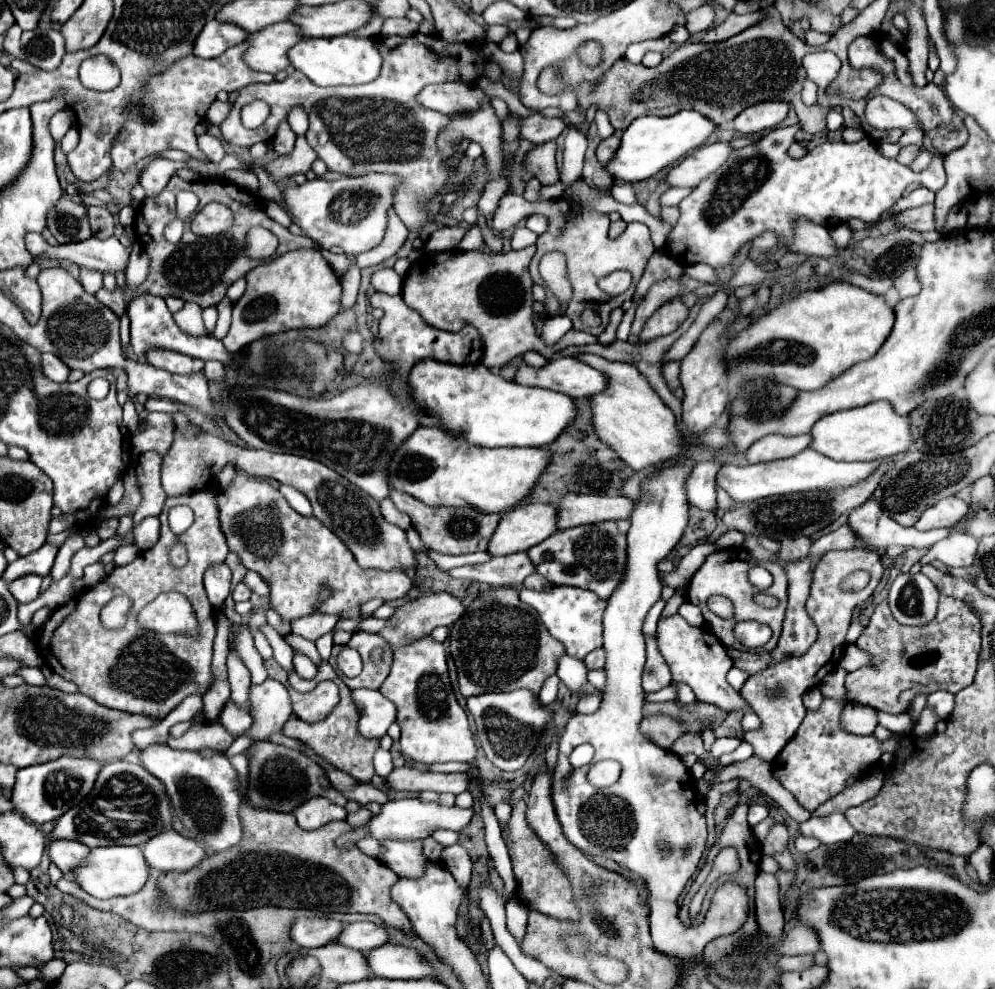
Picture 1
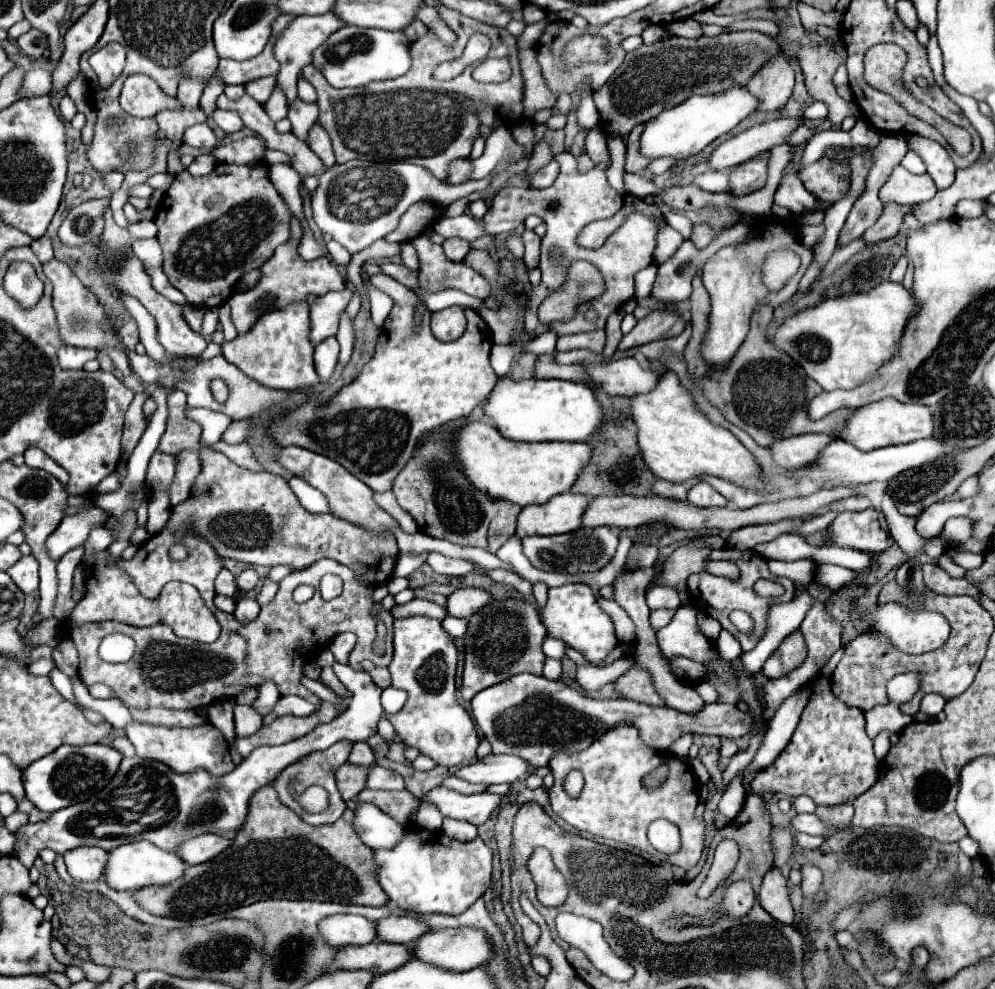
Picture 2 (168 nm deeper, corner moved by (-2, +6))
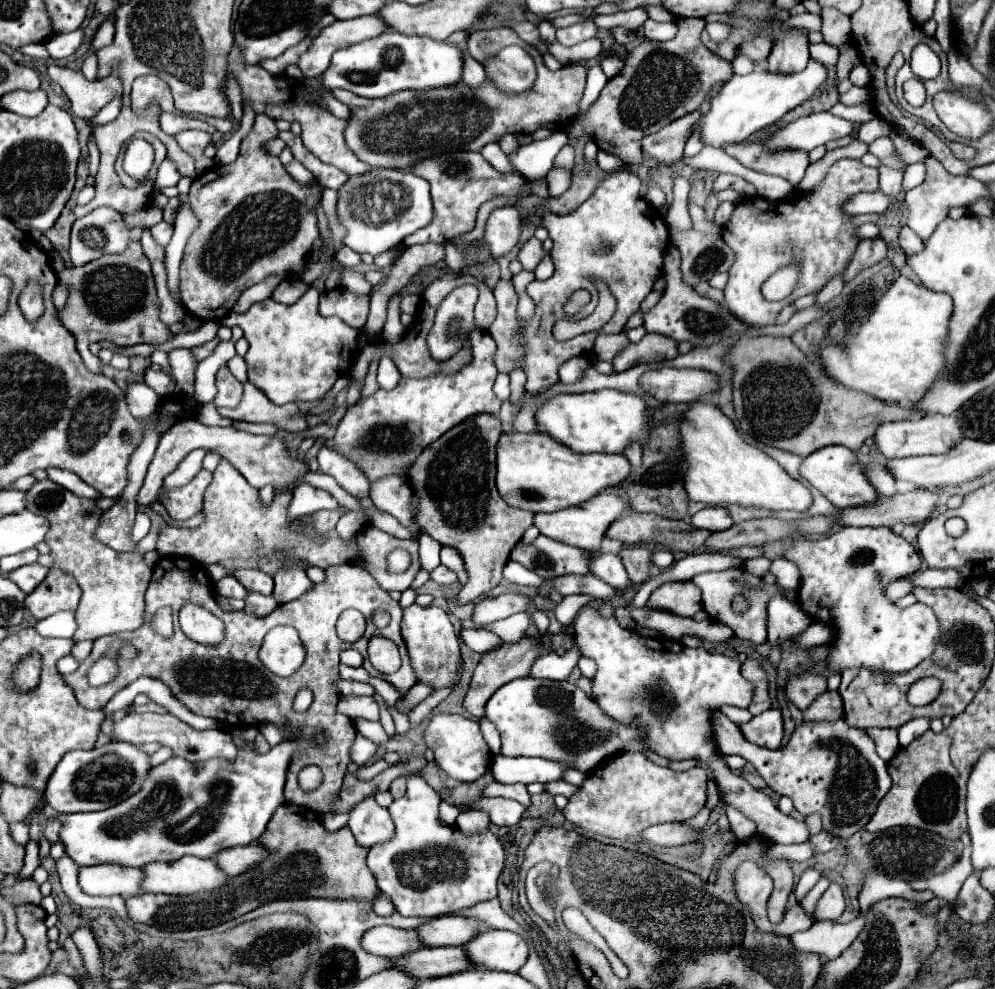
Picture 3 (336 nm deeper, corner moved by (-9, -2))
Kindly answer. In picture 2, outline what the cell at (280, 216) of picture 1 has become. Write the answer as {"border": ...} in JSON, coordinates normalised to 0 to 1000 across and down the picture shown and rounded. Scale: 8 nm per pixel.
{"border":[[[292,218],[290,231],[292,231],[292,241],[286,247],[282,247],[276,253],[276,257],[260,271],[262,273],[260,285],[252,293],[236,295],[228,303],[232,309],[232,324],[240,338],[248,338],[264,317],[284,313],[294,305],[309,305],[313,299],[327,299],[329,295],[347,291],[339,269],[331,261],[319,261],[319,263],[309,265],[301,259],[298,249],[301,249],[301,241],[303,241],[303,229],[296,218]]]}

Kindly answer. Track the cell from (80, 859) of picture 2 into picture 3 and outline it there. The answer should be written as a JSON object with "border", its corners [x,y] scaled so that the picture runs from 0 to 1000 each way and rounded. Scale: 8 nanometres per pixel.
{"border":[[[101,874],[80,878],[80,896],[92,906],[137,906],[143,902],[145,882],[141,878]]]}

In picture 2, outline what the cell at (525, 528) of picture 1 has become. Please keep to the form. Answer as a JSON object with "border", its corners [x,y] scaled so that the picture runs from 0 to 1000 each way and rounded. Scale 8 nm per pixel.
{"border":[[[560,499],[548,510],[528,512],[520,522],[518,540],[530,542],[556,542],[576,538],[584,532],[584,520],[592,510],[592,502],[584,499]]]}

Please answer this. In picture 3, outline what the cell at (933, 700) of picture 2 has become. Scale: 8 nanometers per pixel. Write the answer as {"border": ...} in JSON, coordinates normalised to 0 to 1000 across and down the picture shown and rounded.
{"border":[[[921,726],[921,728],[915,728],[913,732],[905,734],[903,736],[905,754],[913,754],[917,748],[921,748],[923,744],[927,744],[933,736],[935,736],[935,728],[933,726]]]}

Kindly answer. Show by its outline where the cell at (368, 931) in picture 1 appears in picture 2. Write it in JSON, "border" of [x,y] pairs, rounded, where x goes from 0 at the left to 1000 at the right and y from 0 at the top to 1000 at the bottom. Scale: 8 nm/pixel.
{"border":[[[391,926],[383,928],[377,934],[377,946],[383,952],[393,954],[409,954],[411,950],[417,950],[419,946],[429,942],[429,936],[413,926]]]}

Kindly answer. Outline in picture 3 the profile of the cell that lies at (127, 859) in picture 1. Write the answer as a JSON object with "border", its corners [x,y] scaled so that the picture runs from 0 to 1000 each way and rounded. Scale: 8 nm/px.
{"border":[[[183,866],[173,874],[149,874],[149,878],[143,880],[147,884],[145,900],[153,904],[189,906],[217,900],[229,892],[229,886],[215,870],[197,866]]]}

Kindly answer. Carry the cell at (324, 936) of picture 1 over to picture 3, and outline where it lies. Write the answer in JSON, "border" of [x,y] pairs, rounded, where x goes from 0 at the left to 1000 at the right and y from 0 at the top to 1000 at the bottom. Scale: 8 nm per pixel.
{"border":[[[396,936],[374,938],[364,946],[364,957],[368,961],[376,961],[378,967],[400,969],[424,959],[418,940],[404,940]]]}

